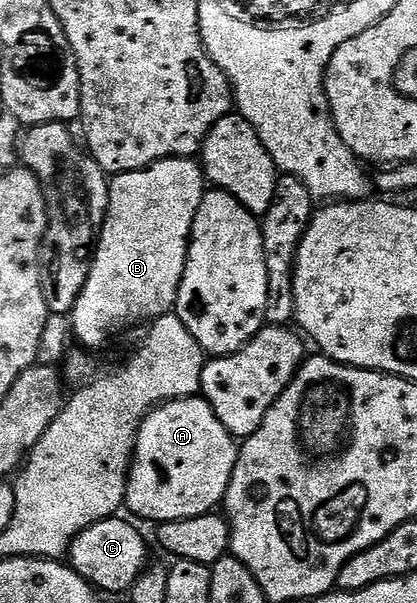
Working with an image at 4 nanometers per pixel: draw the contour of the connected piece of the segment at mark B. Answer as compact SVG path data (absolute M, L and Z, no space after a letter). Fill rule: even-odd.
M168 157L149 165L146 169L136 169L130 173L118 173L110 180L109 206L107 207L105 222L101 228L101 238L98 239L97 247L93 250L93 262L91 263L91 271L87 275L87 283L83 283L83 291L79 291L79 299L75 299L75 307L71 314L71 333L80 348L86 351L101 349L112 337L119 336L128 325L141 325L144 321L152 323L164 313L174 312L179 295L179 283L183 279L185 260L189 254L189 237L193 234L193 220L199 211L199 203L205 192L207 192L205 174L200 164L188 157Z

